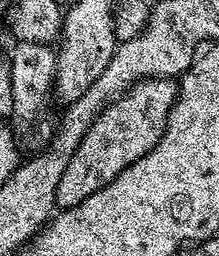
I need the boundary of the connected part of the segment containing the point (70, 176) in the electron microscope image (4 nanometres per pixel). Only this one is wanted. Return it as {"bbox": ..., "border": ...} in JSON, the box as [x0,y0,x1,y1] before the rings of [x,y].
{"bbox":[55,74,178,209],"border":[[[154,74],[132,85],[126,95],[107,103],[76,146],[72,158],[66,164],[64,174],[60,174],[55,205],[63,209],[84,202],[84,198],[96,194],[96,190],[108,186],[112,178],[128,170],[132,162],[148,155],[164,134],[168,114],[177,96],[178,84],[173,79]]]}

